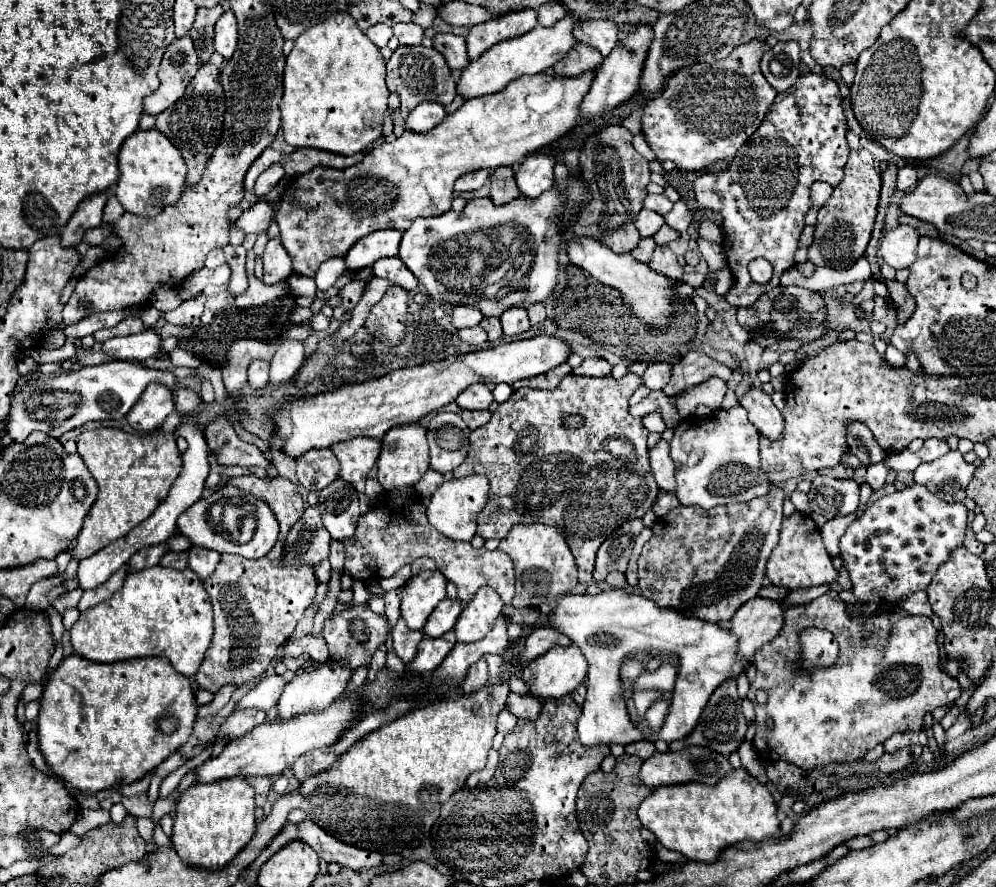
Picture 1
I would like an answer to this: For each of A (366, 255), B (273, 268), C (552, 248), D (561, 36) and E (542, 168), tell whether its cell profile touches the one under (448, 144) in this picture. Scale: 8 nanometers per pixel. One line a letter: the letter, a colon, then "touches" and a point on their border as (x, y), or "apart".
A: touches (372, 233)
B: touches (286, 253)
C: touches (425, 217)
D: touches (505, 87)
E: touches (525, 157)

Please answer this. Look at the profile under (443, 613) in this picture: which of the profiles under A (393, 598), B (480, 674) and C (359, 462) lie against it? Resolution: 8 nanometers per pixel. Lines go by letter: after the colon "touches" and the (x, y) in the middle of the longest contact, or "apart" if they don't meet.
A: apart
B: apart
C: apart

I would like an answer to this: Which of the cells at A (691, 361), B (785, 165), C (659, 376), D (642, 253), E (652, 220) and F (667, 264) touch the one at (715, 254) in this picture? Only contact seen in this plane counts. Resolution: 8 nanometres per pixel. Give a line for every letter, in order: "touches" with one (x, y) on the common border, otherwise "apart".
A: apart
B: touches (723, 254)
C: apart
D: apart
E: apart
F: apart

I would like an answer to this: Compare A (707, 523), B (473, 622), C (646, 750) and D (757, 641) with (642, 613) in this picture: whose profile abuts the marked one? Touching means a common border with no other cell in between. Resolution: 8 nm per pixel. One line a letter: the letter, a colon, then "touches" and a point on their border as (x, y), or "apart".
A: touches (674, 609)
B: apart
C: touches (639, 740)
D: touches (738, 646)

